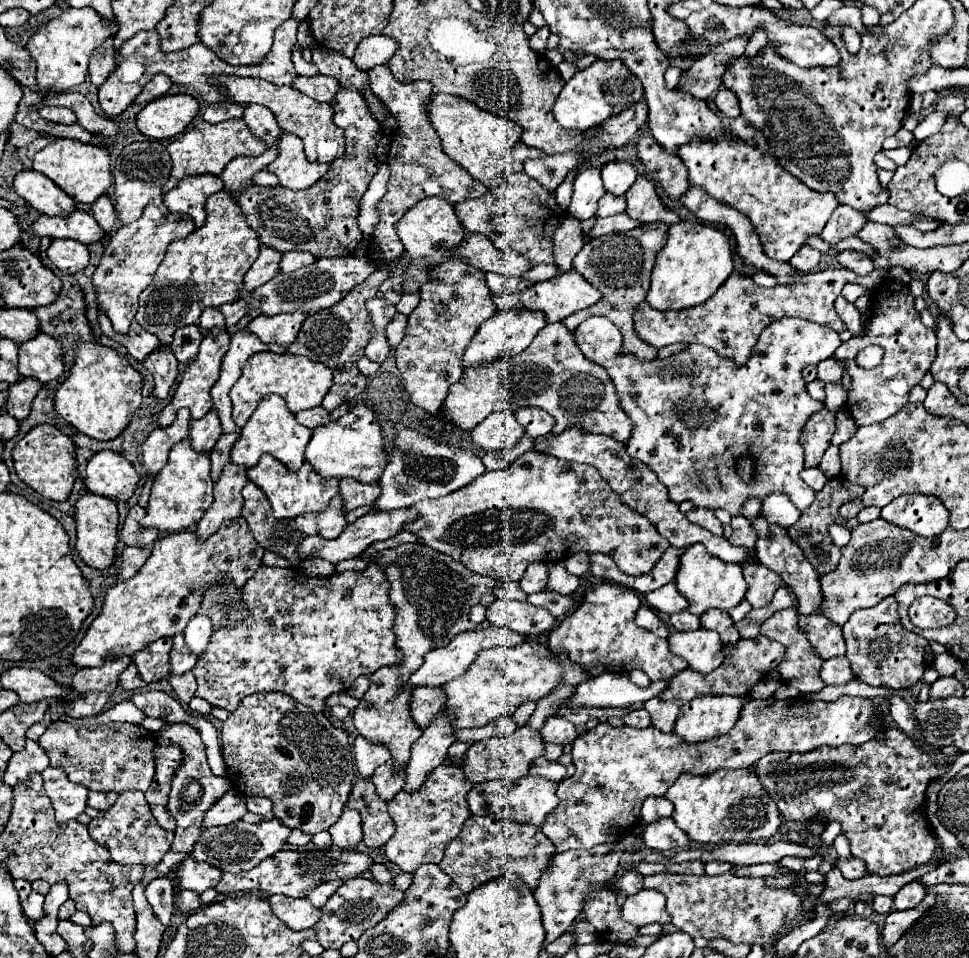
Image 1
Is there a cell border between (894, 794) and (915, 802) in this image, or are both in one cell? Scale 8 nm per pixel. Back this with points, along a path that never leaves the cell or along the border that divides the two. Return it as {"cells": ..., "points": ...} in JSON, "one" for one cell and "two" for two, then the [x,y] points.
{"cells":"one","points":[[905,801]]}

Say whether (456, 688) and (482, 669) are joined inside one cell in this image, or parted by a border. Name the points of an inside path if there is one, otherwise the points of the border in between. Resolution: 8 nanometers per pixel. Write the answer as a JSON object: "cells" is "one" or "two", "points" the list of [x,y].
{"cells":"one","points":[[471,684]]}

